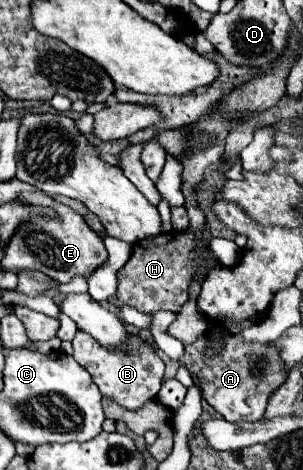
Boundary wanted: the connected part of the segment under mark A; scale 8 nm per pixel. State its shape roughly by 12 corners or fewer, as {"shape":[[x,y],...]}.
{"shape":[[207,336],[183,364],[227,422],[261,422],[283,384],[271,344],[243,344],[205,358]]}

